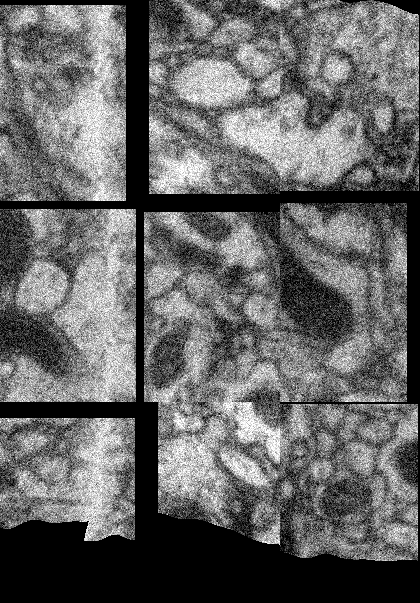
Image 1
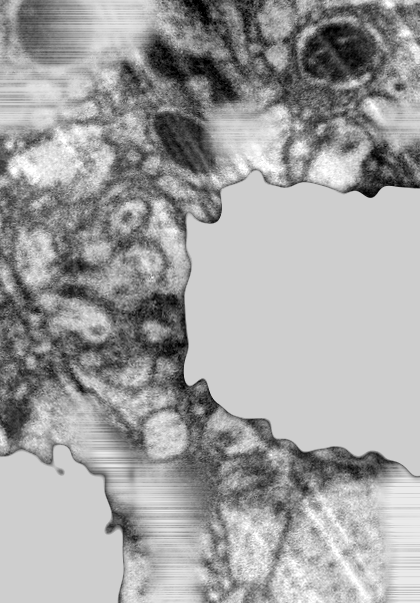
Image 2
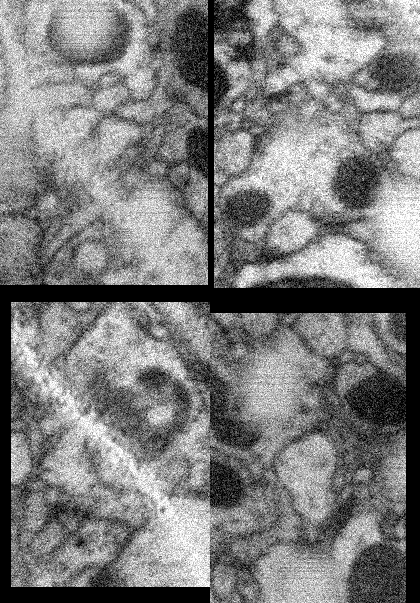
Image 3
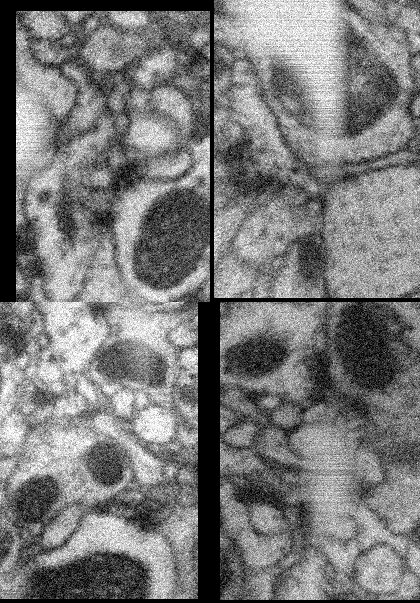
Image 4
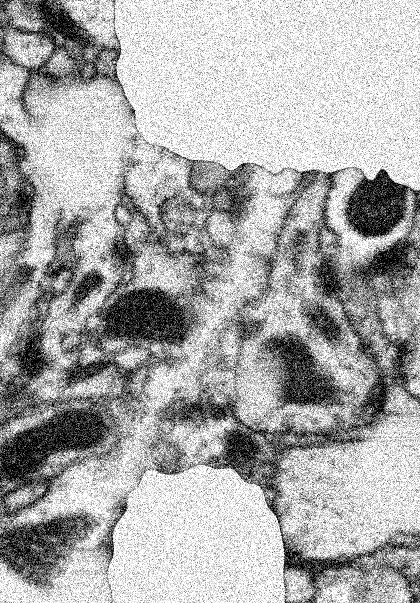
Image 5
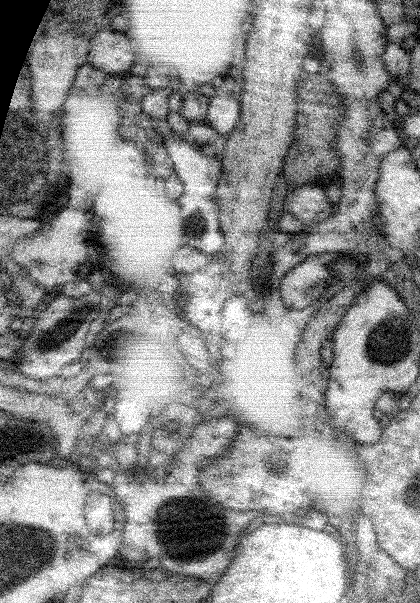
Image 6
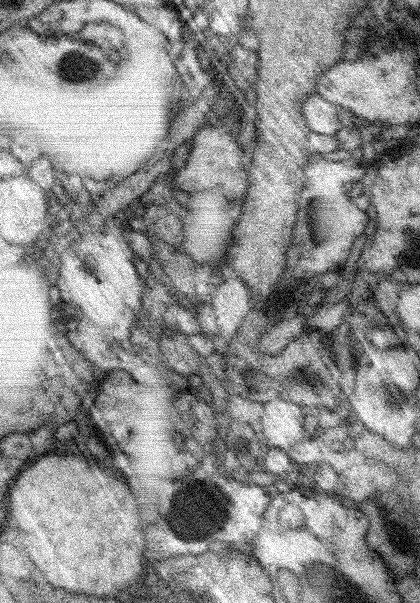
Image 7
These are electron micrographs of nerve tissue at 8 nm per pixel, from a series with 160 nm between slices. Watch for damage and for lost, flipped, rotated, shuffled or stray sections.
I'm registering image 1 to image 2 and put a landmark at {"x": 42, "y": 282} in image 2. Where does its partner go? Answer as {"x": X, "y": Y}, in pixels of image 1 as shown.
{"x": 169, "y": 425}

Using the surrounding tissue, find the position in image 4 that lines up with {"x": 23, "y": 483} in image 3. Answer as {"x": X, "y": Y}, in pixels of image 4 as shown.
{"x": 179, "y": 445}

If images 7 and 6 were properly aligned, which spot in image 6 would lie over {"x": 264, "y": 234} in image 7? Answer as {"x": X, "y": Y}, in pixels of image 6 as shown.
{"x": 234, "y": 258}

